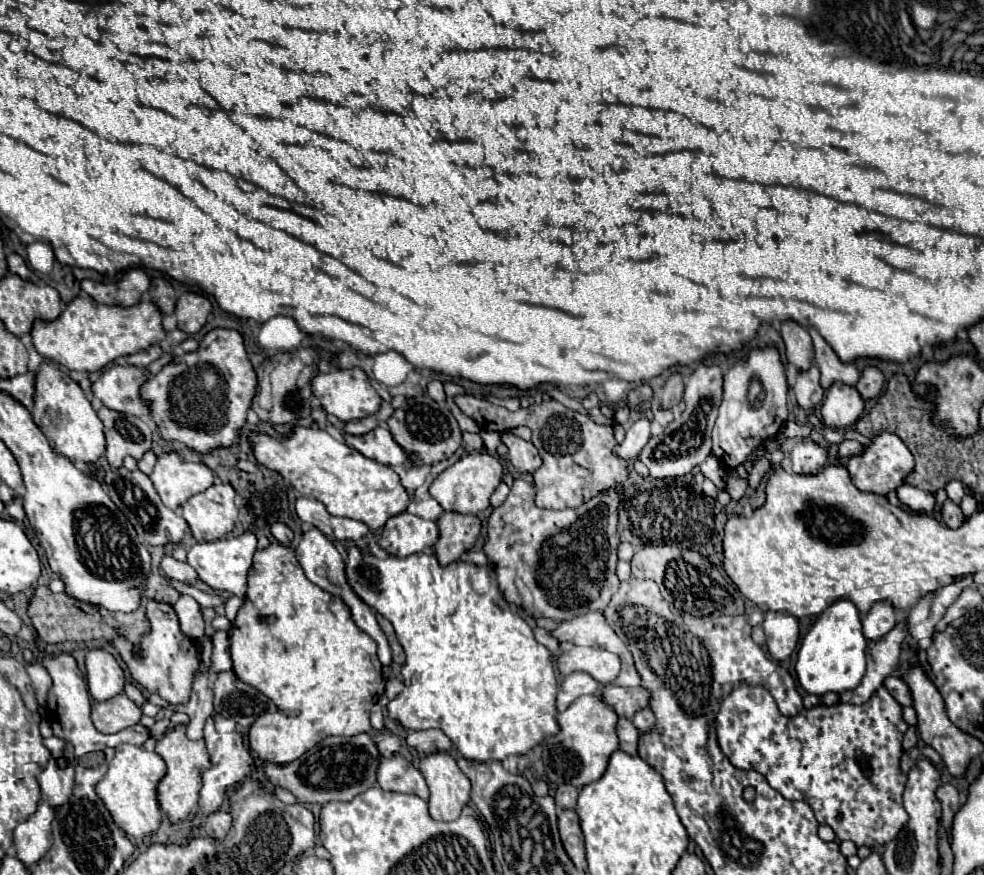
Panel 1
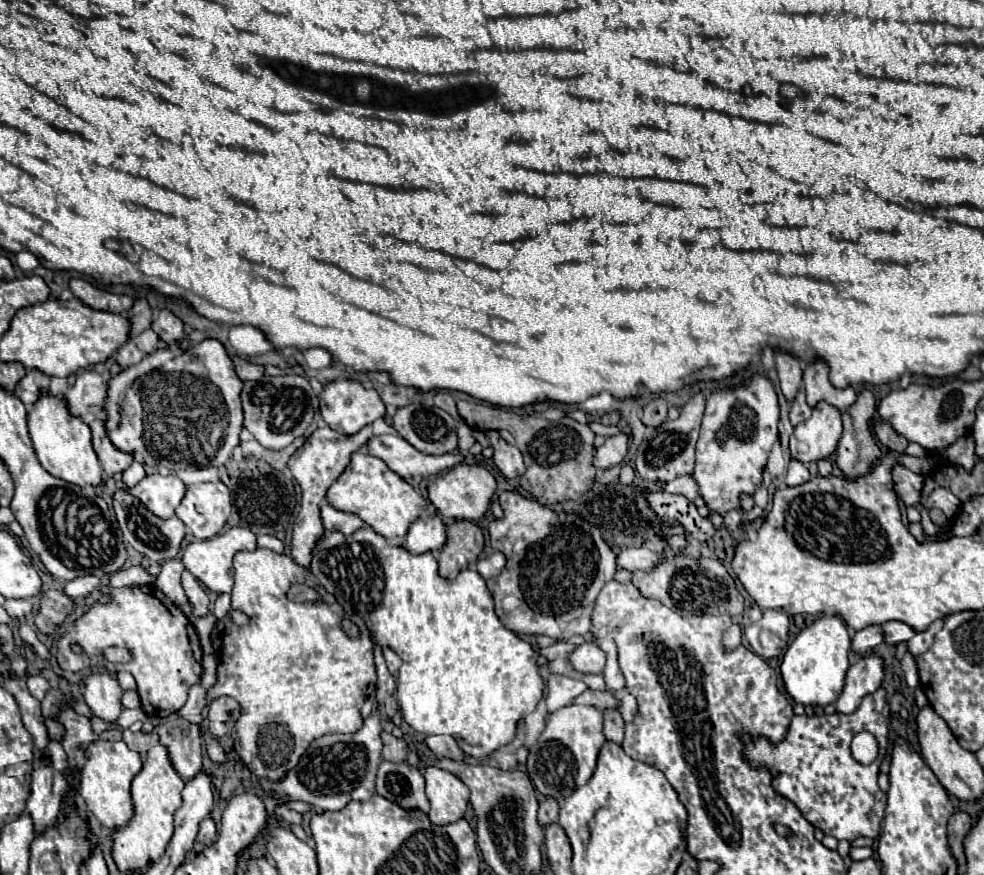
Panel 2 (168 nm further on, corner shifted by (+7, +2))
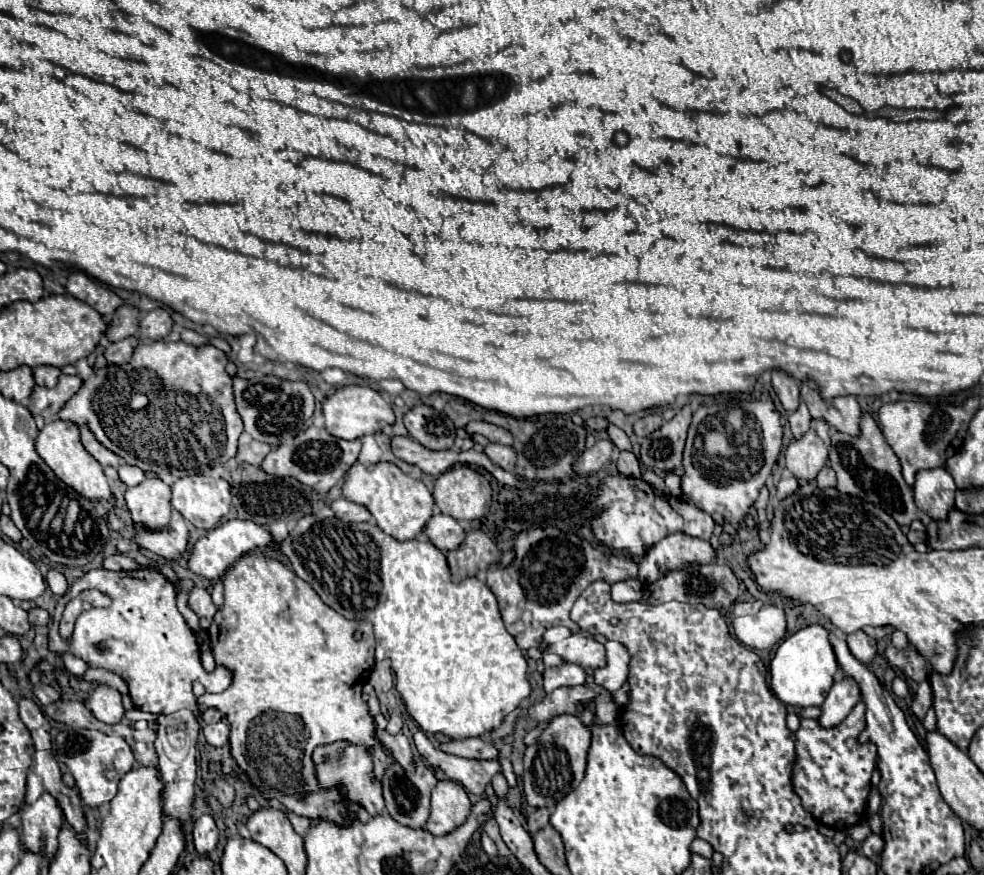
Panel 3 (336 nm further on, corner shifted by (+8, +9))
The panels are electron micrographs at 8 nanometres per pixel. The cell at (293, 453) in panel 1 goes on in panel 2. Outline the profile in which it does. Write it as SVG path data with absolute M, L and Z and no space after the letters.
M355 452L351 464L345 468L343 476L327 490L327 500L341 512L355 512L365 524L385 538L403 538L409 526L423 514L427 508L425 498L401 476L385 466L383 460Z

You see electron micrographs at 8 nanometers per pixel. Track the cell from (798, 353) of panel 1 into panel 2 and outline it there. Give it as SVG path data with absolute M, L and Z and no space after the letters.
M777 352L775 354L775 368L777 368L777 376L779 376L783 396L787 398L787 402L793 402L799 388L801 388L801 376L803 376L799 360L795 360L789 354Z

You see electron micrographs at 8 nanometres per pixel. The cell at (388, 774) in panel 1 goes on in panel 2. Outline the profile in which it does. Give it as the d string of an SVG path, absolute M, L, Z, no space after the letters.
M381 762L377 772L377 794L395 802L405 810L421 810L429 814L423 774L409 764Z

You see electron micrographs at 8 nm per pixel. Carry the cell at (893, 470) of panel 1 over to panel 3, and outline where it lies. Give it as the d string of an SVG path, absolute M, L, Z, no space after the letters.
M922 469L922 473L918 473L914 481L914 501L932 519L946 519L946 513L954 507L954 493L956 493L954 479L944 469Z

